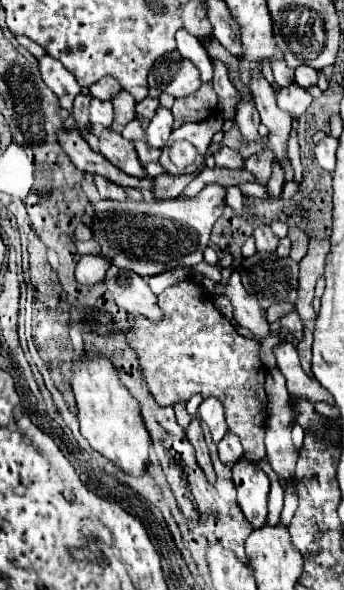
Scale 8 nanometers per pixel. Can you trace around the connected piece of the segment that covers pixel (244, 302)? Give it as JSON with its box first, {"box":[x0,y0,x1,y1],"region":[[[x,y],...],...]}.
{"box":[223,271,271,339],"region":[[[233,271],[231,279],[229,279],[229,285],[223,287],[223,295],[231,299],[233,315],[239,321],[241,327],[249,329],[259,339],[265,339],[265,337],[271,335],[269,323],[267,323],[267,313],[259,305],[259,301],[253,295],[249,295],[245,291],[245,287],[241,285],[239,271]]]}

